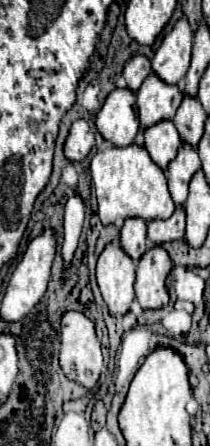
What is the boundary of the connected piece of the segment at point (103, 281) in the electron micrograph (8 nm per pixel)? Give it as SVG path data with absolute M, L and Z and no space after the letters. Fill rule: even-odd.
M111 242L97 260L97 284L109 312L121 318L135 300L135 262L121 250L119 242Z

